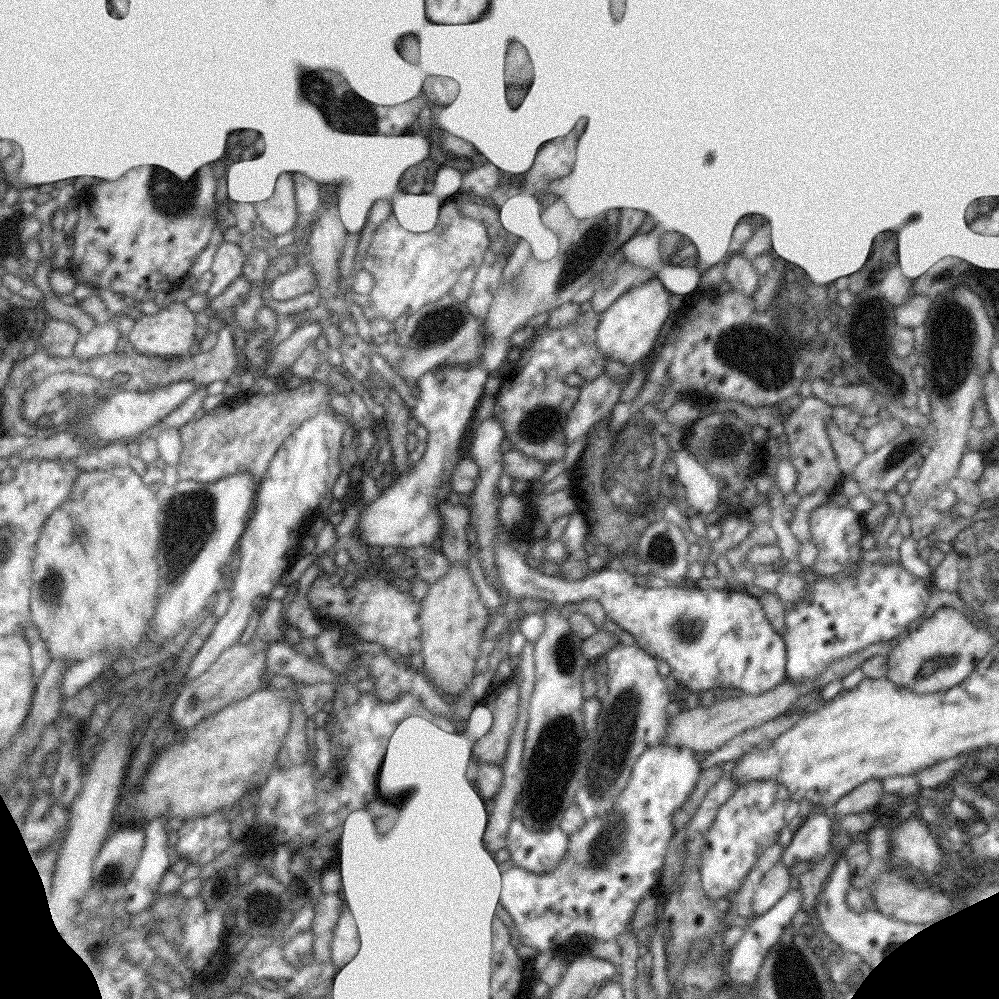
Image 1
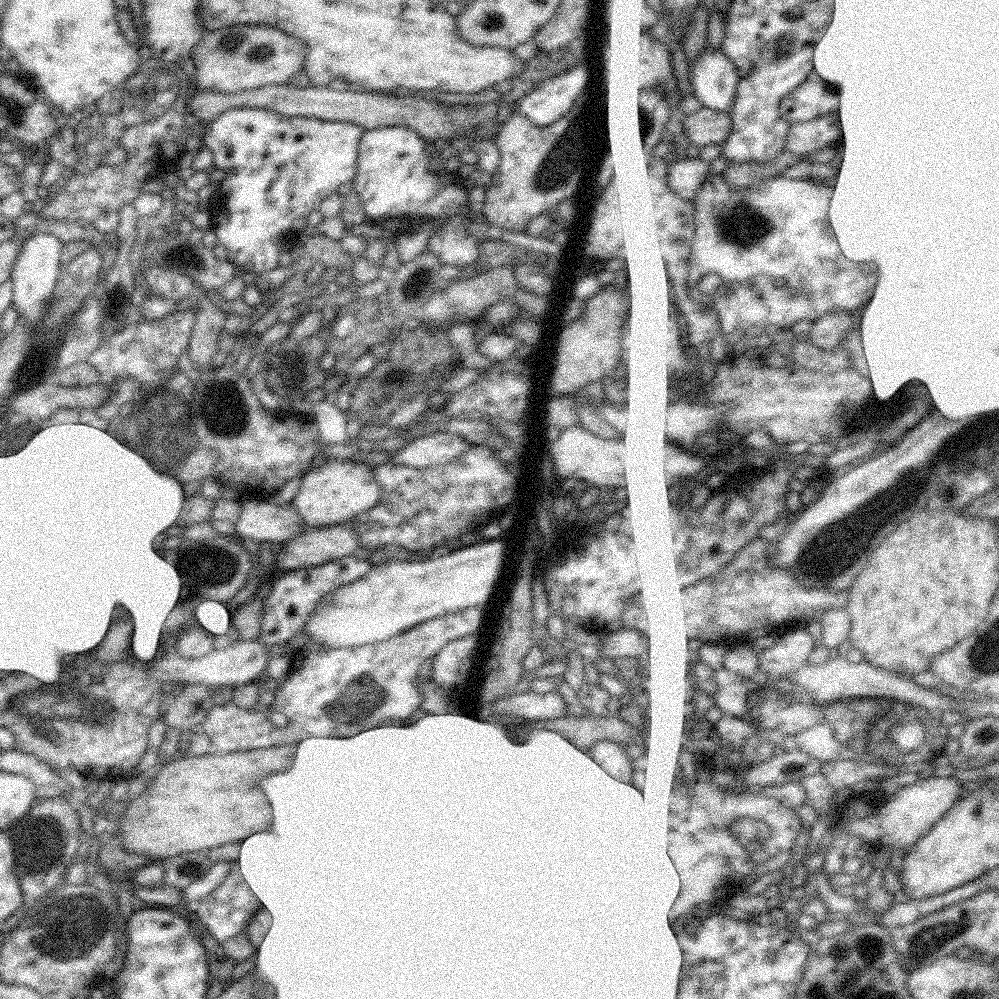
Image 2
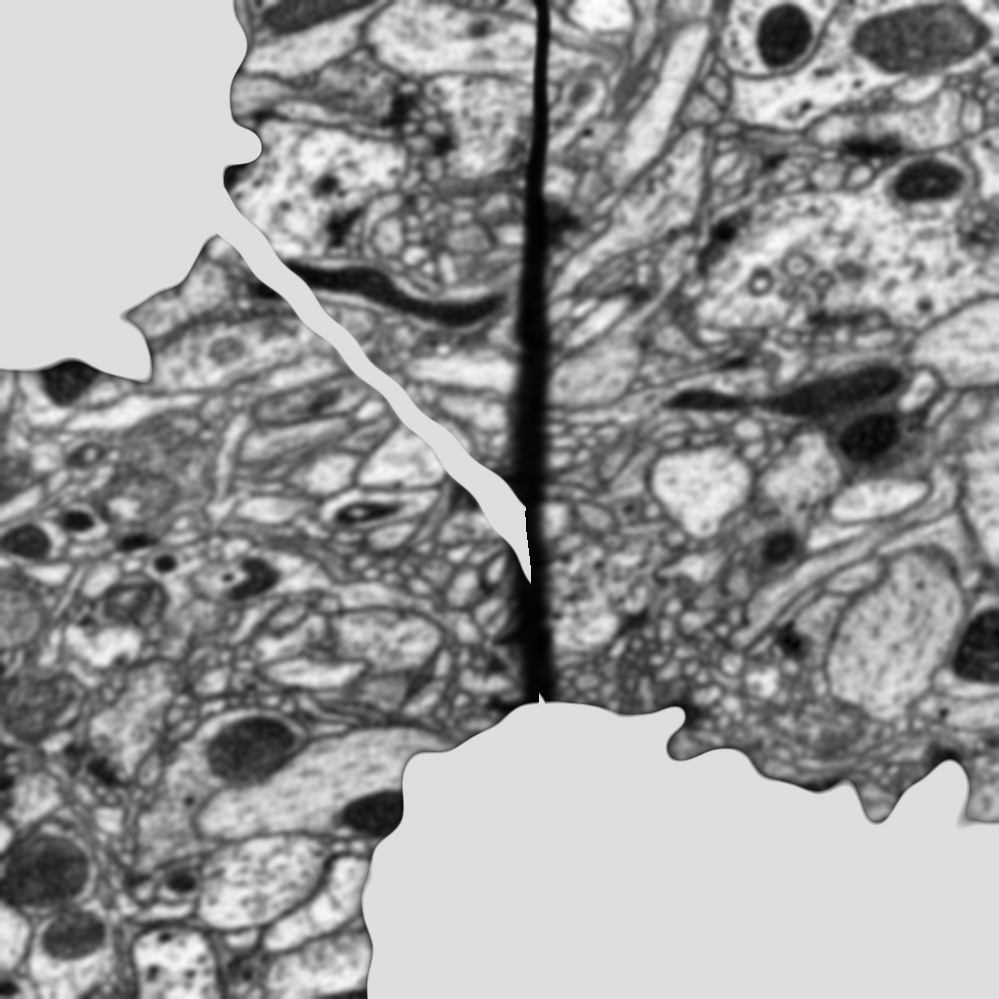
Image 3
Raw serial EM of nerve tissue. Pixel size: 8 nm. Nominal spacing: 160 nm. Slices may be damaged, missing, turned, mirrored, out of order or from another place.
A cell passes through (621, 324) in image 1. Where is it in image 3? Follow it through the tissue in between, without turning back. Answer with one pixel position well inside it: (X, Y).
(414, 458)

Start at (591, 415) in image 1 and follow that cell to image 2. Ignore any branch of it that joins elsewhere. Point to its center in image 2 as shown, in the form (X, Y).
(440, 449)

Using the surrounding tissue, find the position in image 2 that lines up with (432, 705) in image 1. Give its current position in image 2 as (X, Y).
(684, 273)

